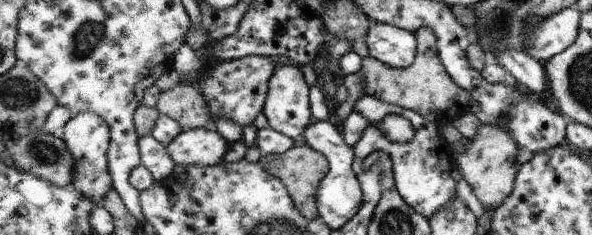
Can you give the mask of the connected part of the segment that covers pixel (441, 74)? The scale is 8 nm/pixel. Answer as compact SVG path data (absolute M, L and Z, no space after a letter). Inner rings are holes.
M422 28L414 32L417 38L417 55L413 65L395 69L380 63L370 56L362 59L361 71L365 79L365 94L383 102L416 111L423 118L439 126L453 124L458 117L469 112L470 92L459 87L450 78L437 51L437 34L432 28Z

